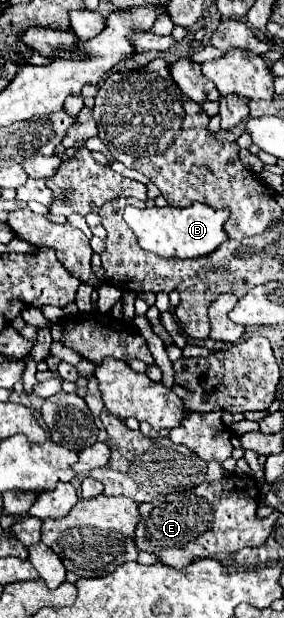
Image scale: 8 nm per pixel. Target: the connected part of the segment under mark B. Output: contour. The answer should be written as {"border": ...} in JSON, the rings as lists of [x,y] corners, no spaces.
{"border":[[[192,204],[186,208],[174,208],[174,206],[166,206],[166,208],[132,208],[128,206],[124,210],[124,220],[130,226],[130,230],[134,232],[138,244],[146,250],[146,252],[154,252],[158,256],[166,256],[166,258],[202,258],[208,256],[210,252],[214,252],[224,240],[226,234],[222,232],[224,222],[228,220],[226,210],[216,210],[204,204]]]}

